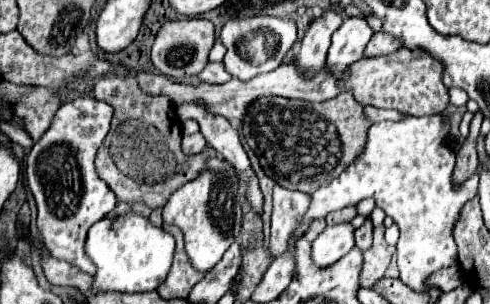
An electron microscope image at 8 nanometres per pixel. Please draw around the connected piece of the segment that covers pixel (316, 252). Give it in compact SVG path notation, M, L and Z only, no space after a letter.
M349 223L327 227L311 247L311 259L317 267L325 269L337 263L341 257L345 257L355 247L353 241L353 227Z

